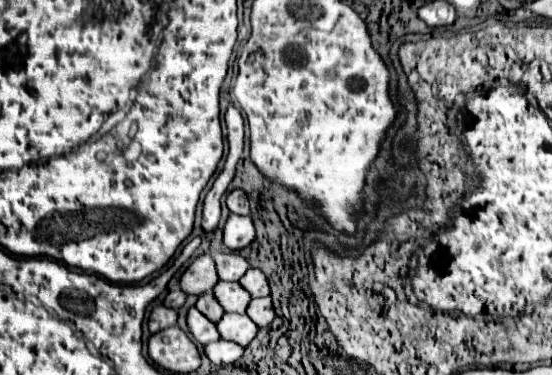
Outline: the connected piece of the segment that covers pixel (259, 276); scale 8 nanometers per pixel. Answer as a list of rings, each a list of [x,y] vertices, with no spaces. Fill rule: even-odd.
[[[248,268],[248,272],[242,276],[240,284],[242,284],[242,288],[246,288],[250,292],[252,298],[260,298],[260,296],[268,296],[270,294],[268,280],[258,268]]]

